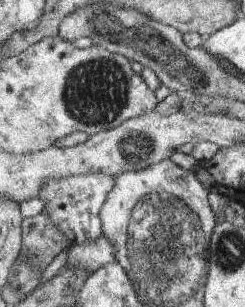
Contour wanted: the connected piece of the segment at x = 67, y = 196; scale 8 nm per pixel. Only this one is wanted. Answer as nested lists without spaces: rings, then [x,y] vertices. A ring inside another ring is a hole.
[[[88,172],[63,178],[49,179],[43,186],[39,199],[44,203],[45,213],[65,235],[72,245],[96,243],[103,235],[102,208],[115,186],[115,176],[106,172]]]

